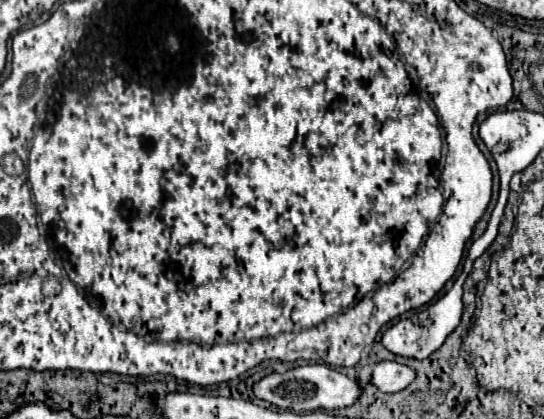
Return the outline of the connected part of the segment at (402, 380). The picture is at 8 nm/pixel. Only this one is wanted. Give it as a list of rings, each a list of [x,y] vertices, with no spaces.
[[[378,362],[372,370],[370,384],[380,392],[400,392],[414,380],[414,370],[398,362]]]

